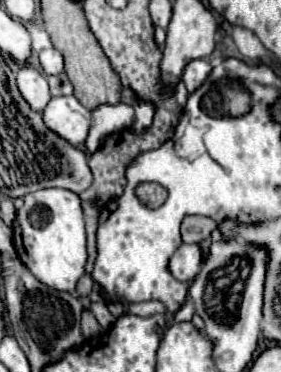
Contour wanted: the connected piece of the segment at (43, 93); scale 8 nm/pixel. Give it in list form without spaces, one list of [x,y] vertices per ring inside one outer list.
[[[21,67],[17,71],[17,87],[33,111],[43,111],[51,99],[47,77],[33,67]]]

